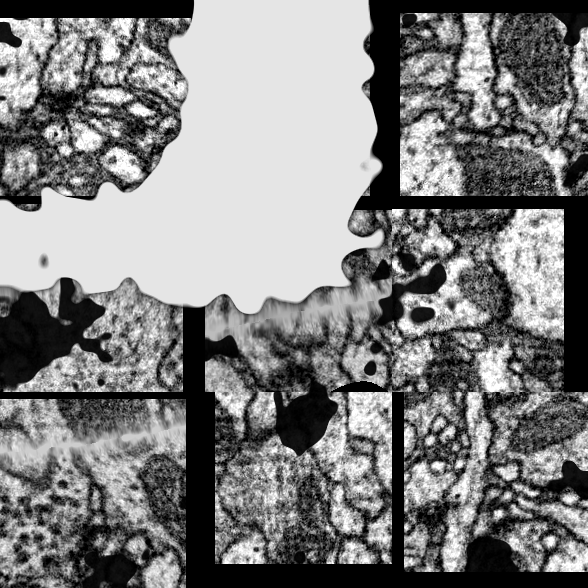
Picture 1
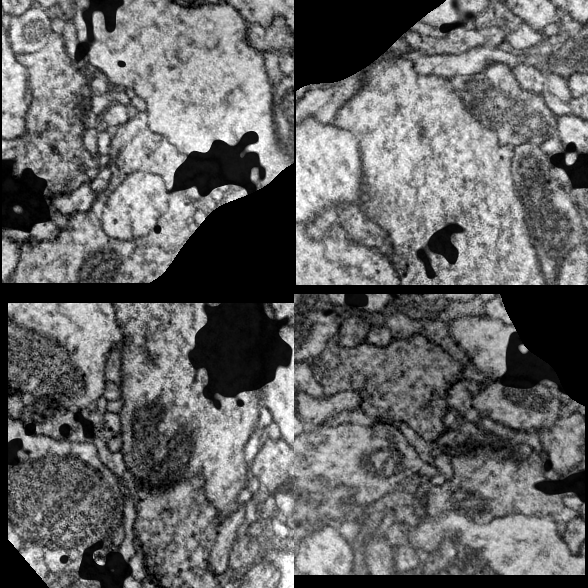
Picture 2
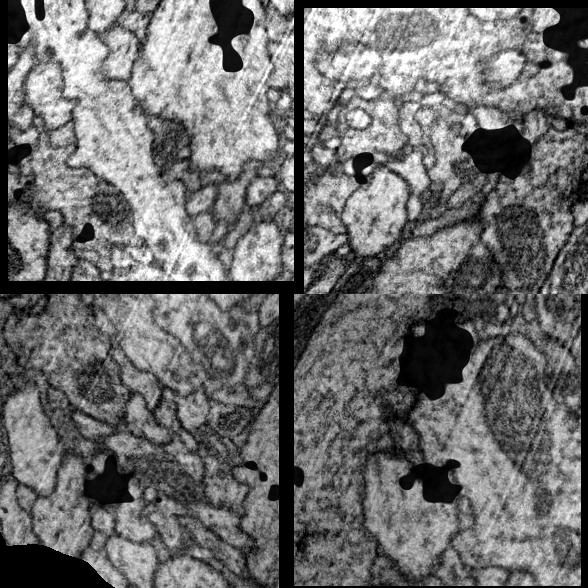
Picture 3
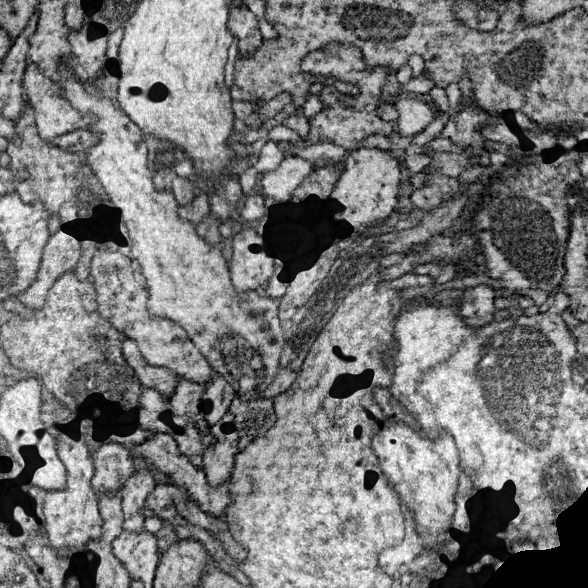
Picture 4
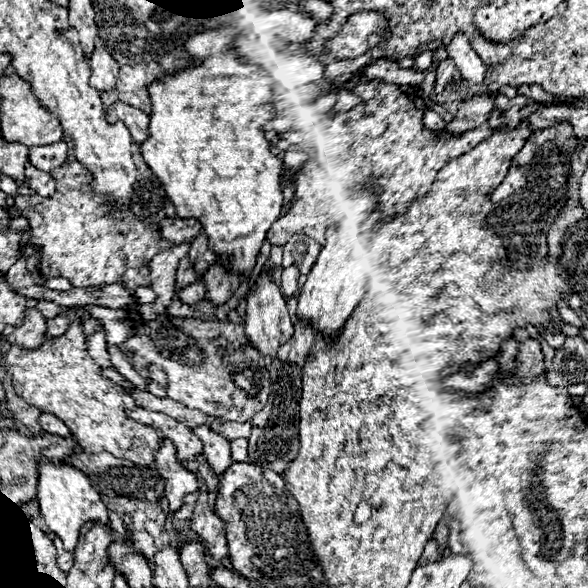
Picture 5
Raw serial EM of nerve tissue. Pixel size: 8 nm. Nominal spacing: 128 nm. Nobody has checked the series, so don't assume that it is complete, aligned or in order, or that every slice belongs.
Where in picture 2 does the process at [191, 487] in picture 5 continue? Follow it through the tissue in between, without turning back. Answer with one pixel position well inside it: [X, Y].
[298, 375]

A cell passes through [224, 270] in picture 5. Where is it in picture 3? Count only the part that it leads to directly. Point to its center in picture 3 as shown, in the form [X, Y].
[231, 201]

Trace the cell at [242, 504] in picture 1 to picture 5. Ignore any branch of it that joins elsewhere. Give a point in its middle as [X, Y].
[60, 380]

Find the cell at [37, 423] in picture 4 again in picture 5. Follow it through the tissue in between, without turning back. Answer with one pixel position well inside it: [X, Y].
[68, 494]

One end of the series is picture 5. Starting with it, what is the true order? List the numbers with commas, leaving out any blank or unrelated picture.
5, 2, 3, 4, 1

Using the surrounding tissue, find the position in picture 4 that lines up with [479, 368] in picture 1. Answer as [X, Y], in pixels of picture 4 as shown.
[114, 159]

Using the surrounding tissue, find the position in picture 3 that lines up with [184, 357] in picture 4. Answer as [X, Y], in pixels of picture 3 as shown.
[161, 349]

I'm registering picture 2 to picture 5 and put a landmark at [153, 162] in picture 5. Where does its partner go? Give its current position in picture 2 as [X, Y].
[205, 5]

